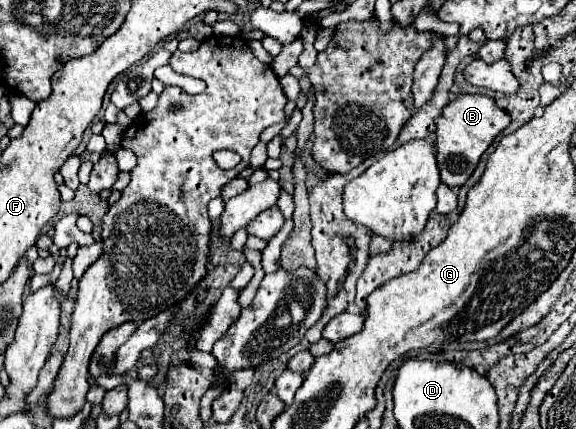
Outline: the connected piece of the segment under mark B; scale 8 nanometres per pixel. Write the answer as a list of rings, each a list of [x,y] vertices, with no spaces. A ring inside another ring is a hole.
[[[457,94],[455,100],[451,100],[439,118],[435,118],[435,148],[437,148],[437,166],[441,172],[441,180],[455,188],[455,186],[463,186],[467,182],[467,178],[471,176],[471,172],[477,168],[477,162],[481,158],[481,154],[491,146],[491,142],[497,138],[497,134],[501,134],[511,122],[511,116],[501,110],[495,100],[491,96],[485,94]]]

